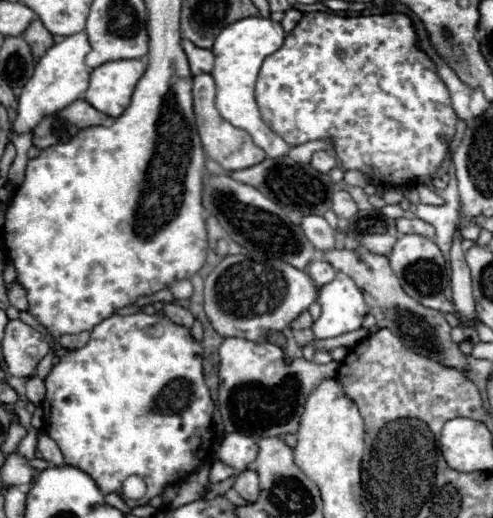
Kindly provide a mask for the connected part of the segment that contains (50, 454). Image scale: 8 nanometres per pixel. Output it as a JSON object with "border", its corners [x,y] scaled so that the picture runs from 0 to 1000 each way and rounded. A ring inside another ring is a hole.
{"border":[[[93,836],[81,840],[81,847],[77,847],[77,867],[81,867],[85,886],[93,886],[97,894],[105,894],[105,898],[114,898],[114,902],[134,898],[126,871],[118,867],[118,859],[114,859],[114,855],[93,840]]]}

